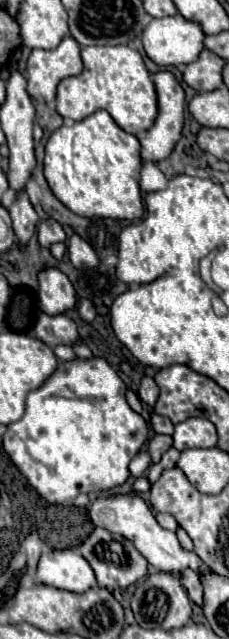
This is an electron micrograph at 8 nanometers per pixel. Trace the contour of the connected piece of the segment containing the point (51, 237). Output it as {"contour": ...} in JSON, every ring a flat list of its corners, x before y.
{"contour":[[46,219,38,225,38,243,42,247,50,247,54,243,60,243,60,241,66,241,66,233,62,229,62,225,54,219]]}

